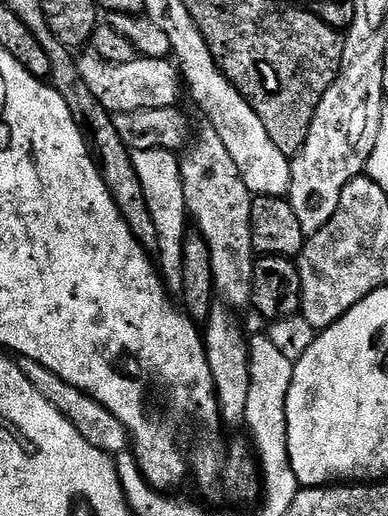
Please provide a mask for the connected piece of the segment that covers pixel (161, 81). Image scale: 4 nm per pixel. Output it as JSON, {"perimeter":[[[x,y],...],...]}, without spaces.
{"perimeter":[[[96,56],[79,57],[80,80],[86,82],[90,94],[110,114],[171,108],[182,94],[182,77],[177,65],[171,59],[152,60],[135,58],[124,60],[121,64],[111,64]]]}

